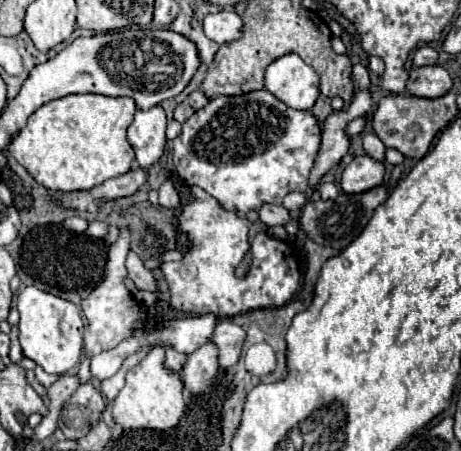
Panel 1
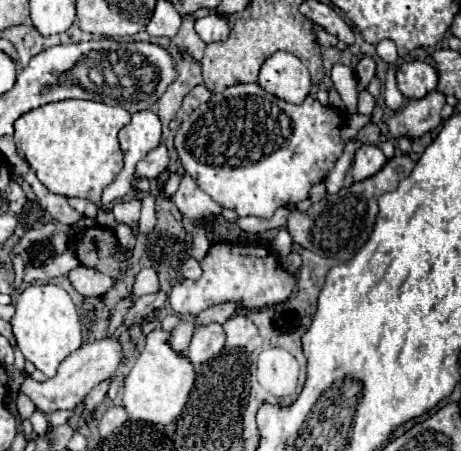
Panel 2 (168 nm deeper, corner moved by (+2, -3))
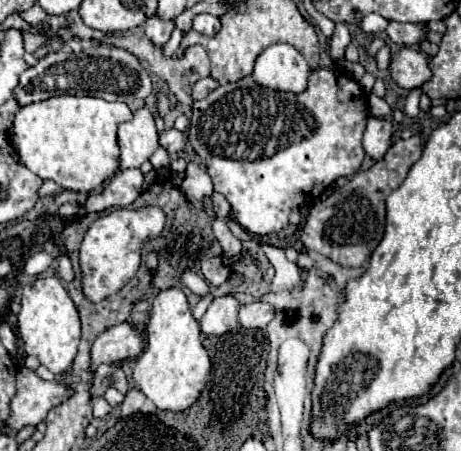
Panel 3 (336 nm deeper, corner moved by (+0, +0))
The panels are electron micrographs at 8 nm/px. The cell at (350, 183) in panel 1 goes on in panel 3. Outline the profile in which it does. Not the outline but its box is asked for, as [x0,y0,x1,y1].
[364,117,392,159]

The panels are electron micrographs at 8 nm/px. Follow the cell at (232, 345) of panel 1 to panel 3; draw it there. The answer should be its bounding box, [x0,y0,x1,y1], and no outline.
[238,301,274,329]

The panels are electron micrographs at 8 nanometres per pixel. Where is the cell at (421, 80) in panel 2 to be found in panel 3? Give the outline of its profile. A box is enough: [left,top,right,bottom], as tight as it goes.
[390,47,430,89]

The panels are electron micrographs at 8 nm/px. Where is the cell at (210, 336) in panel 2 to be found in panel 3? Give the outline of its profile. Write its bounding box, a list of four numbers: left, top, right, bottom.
[200,293,240,335]

